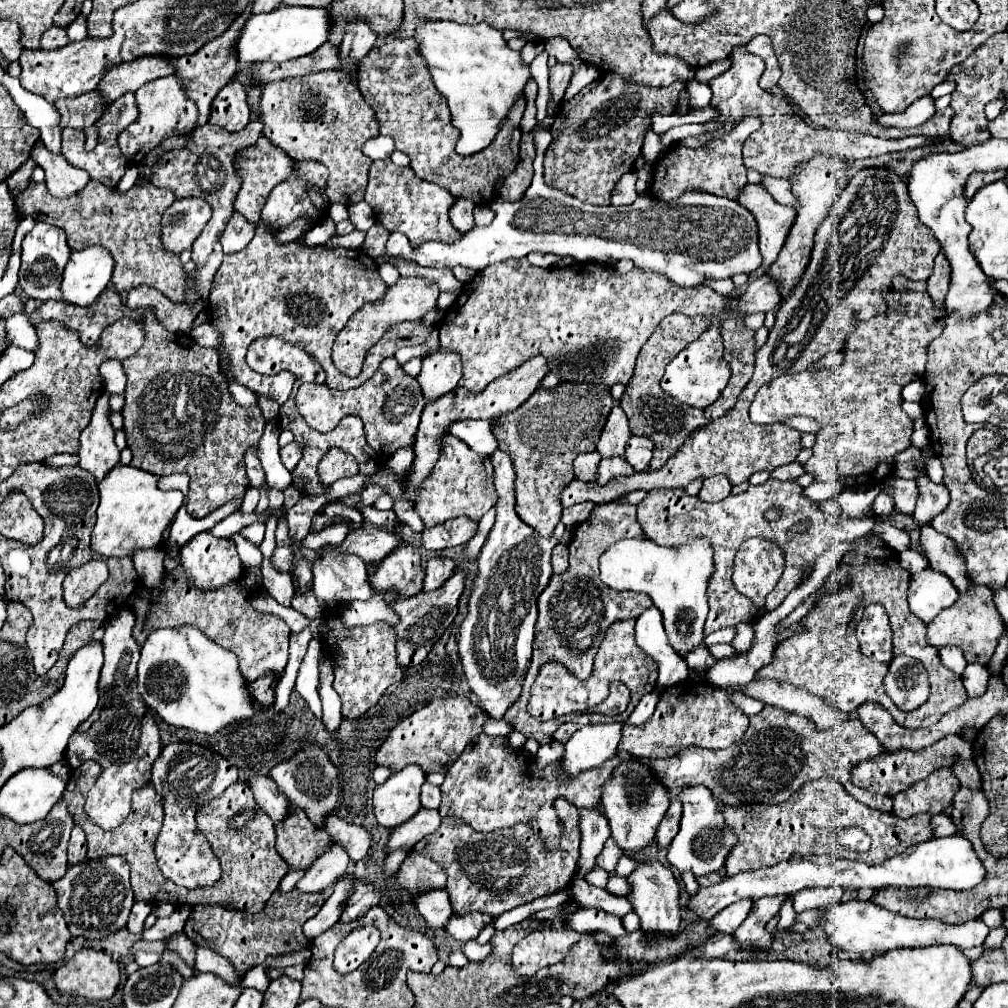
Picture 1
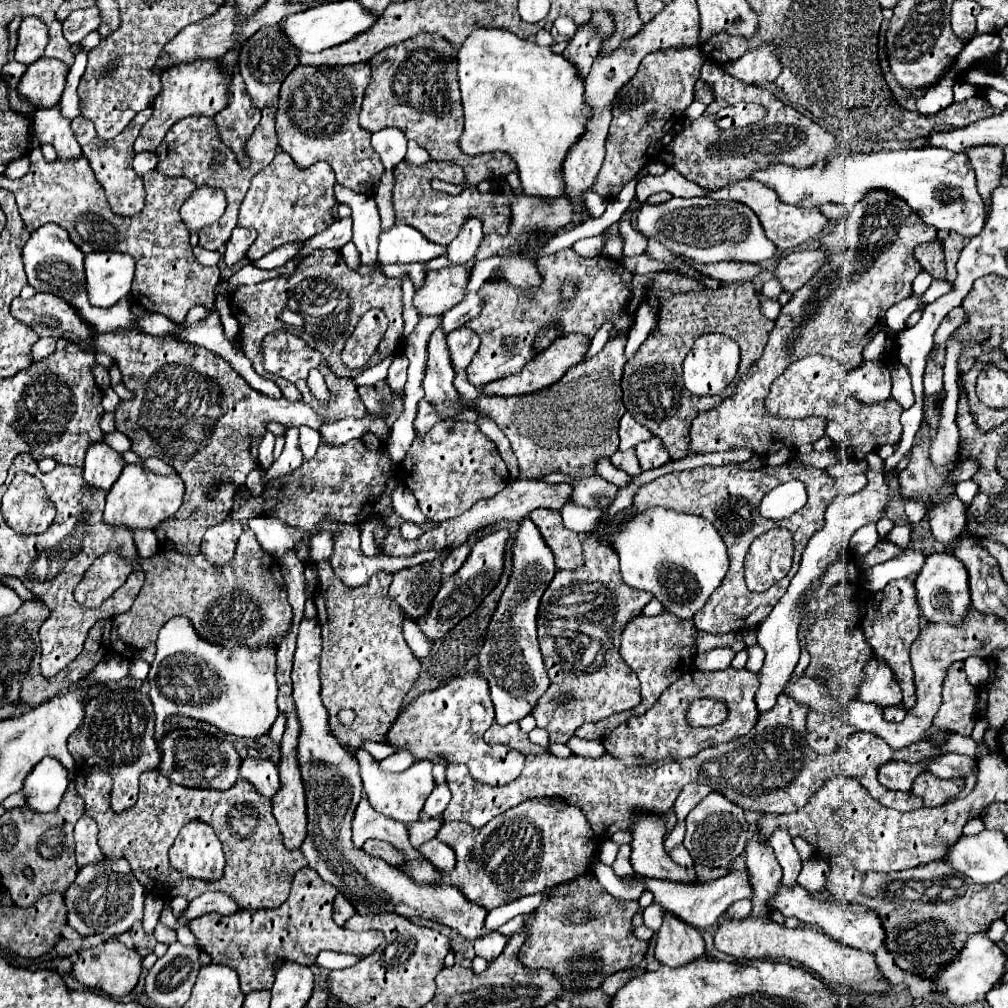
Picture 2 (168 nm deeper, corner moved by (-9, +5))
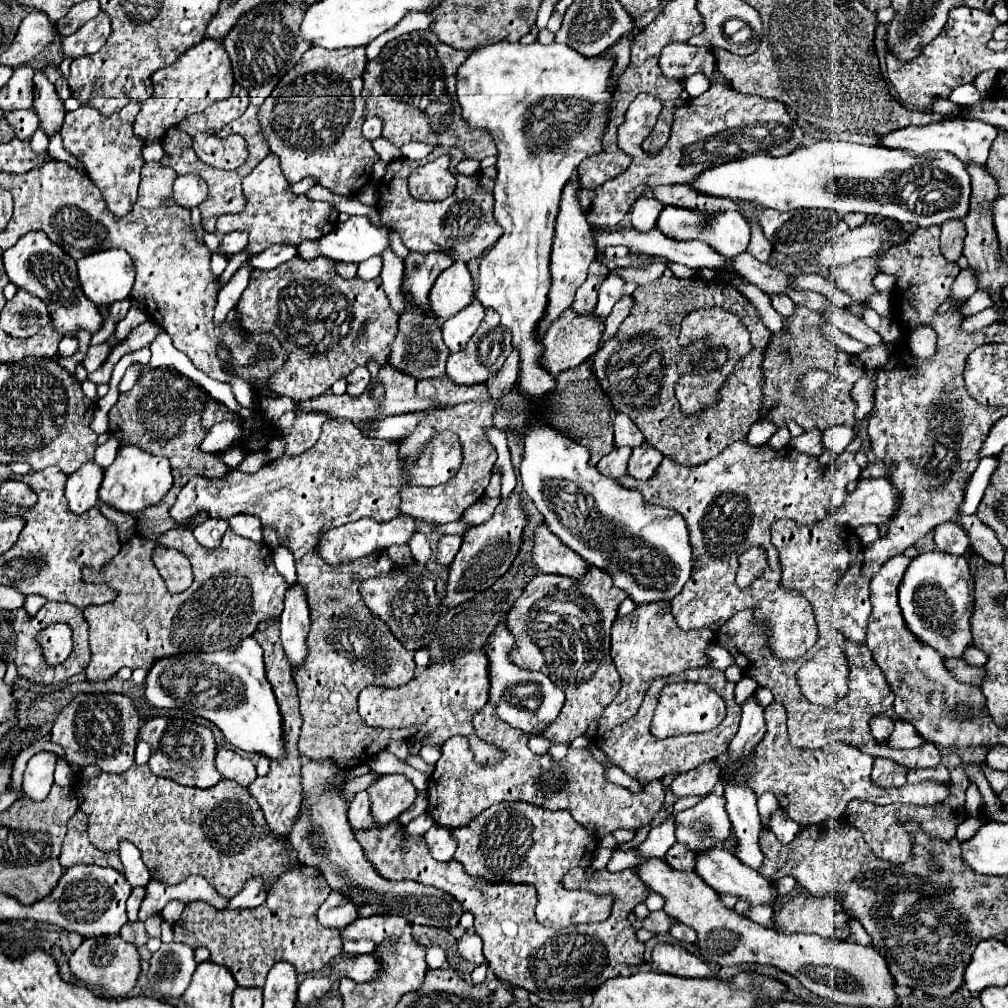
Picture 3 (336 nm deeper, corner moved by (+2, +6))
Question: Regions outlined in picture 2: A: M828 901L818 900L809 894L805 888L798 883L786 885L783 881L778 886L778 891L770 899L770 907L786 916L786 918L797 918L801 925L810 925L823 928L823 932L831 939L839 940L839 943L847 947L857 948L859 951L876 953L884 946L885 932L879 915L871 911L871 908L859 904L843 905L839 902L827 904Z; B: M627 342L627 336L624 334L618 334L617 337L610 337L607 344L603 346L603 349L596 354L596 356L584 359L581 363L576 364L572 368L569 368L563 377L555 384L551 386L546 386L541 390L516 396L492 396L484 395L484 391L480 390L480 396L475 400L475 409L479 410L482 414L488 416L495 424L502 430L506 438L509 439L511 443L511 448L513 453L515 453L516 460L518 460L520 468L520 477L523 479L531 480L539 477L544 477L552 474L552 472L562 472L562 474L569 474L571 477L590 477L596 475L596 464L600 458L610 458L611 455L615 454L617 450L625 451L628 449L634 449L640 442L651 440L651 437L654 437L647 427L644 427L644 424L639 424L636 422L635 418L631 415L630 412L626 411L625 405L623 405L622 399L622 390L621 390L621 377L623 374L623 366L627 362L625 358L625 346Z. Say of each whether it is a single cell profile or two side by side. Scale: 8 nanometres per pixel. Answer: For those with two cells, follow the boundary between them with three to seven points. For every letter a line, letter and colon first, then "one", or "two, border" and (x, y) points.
A: one
B: two, border (626, 411), (619, 421), (618, 449)

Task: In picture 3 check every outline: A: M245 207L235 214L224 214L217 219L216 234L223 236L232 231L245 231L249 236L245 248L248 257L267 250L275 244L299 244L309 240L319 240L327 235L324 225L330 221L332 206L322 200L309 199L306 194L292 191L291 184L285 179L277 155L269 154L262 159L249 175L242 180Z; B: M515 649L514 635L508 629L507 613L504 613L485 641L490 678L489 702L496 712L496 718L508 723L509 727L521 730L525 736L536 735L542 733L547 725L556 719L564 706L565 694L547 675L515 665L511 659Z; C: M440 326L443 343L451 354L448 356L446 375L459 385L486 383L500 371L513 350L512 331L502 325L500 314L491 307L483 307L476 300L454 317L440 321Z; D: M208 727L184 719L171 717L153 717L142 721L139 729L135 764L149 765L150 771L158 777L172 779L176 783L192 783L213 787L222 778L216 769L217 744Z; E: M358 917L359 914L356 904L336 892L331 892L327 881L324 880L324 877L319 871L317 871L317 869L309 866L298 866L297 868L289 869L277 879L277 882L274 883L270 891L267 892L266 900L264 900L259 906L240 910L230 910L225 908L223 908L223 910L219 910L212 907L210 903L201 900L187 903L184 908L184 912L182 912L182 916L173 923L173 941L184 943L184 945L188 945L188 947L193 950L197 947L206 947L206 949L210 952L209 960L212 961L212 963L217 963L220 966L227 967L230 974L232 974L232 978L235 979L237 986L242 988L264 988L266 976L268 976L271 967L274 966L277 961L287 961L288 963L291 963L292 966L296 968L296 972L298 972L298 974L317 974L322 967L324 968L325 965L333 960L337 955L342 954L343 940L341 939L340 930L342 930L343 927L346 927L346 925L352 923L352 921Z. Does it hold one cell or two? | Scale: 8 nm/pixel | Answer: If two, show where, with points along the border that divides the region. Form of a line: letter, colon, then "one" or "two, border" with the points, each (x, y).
A: one
B: one
C: two, border (485, 308), (482, 320), (463, 349), (451, 354)
D: two, border (139, 740), (145, 741), (151, 749), (147, 763)
E: two, border (330, 891), (316, 909), (315, 916), (317, 922), (322, 927), (333, 927), (339, 930)

